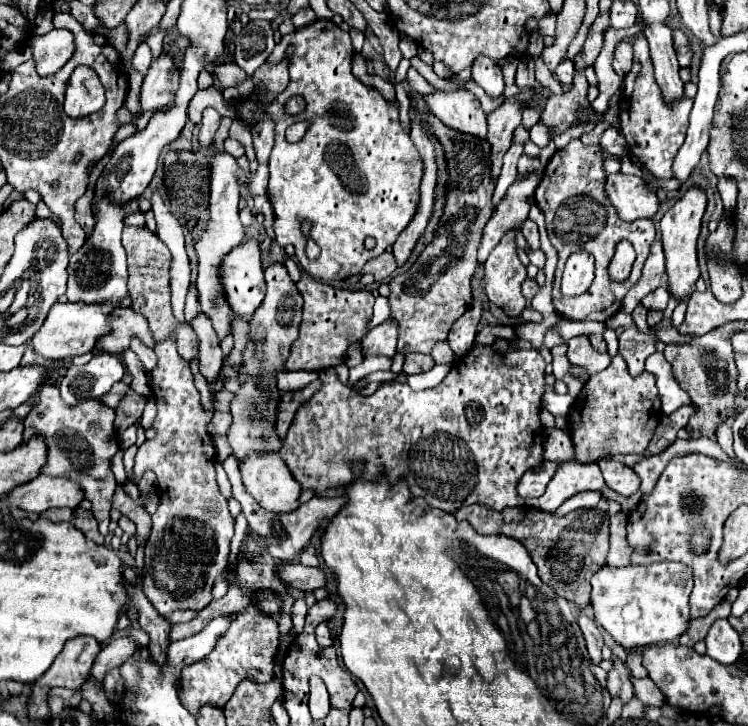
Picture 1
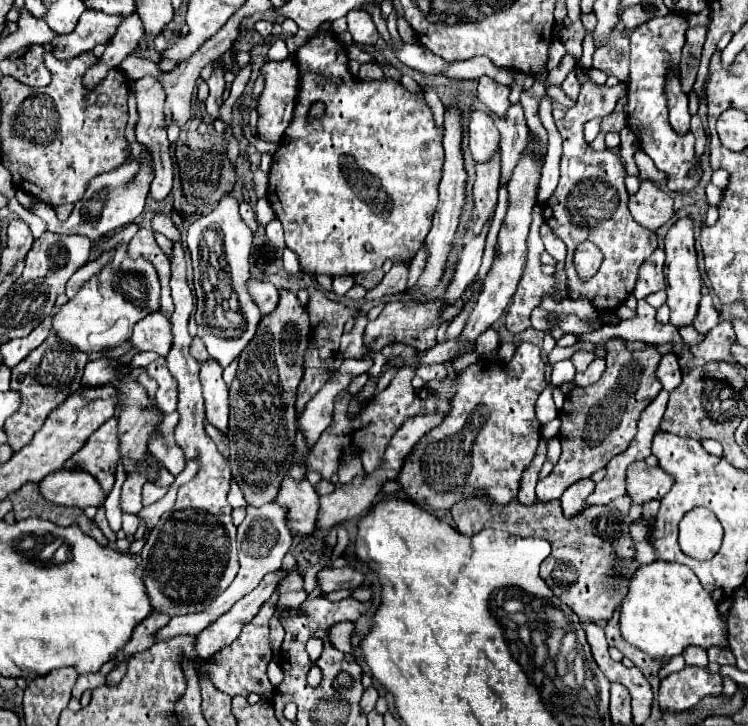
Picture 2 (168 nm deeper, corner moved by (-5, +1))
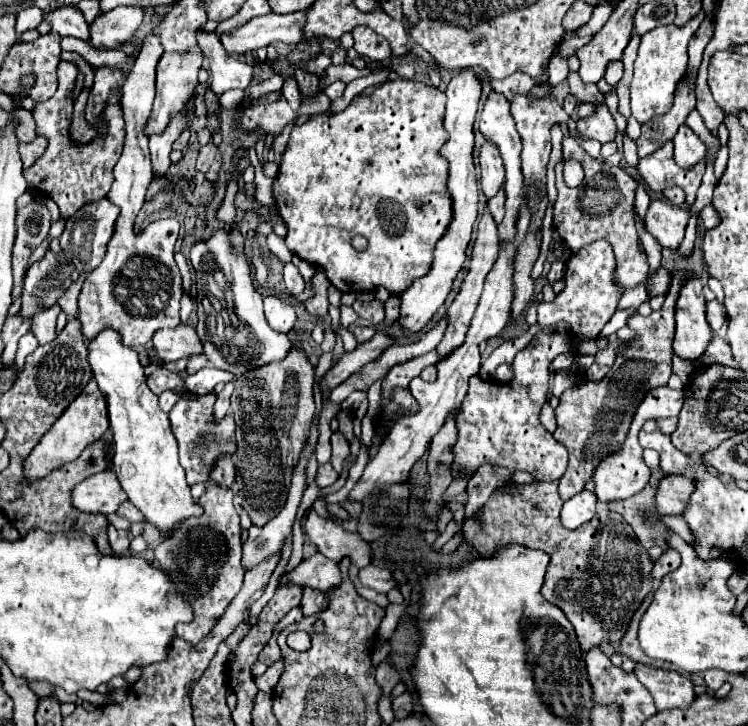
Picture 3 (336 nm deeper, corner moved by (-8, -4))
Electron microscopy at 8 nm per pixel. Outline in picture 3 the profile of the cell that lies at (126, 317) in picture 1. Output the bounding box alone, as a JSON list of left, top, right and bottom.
[151,323,203,361]

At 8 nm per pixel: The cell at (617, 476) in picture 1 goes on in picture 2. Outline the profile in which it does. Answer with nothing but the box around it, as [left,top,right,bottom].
[628,462,674,504]

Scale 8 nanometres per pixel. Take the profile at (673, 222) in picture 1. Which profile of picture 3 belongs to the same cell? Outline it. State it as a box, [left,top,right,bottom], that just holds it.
[673,275,713,359]

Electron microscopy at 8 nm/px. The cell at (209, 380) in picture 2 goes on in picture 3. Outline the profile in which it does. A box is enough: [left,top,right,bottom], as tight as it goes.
[209,453,235,487]

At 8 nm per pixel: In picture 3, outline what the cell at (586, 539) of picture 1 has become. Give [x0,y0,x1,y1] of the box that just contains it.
[461,481,655,651]

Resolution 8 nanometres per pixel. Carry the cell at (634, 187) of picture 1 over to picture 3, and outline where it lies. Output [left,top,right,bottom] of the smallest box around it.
[645,199,689,249]

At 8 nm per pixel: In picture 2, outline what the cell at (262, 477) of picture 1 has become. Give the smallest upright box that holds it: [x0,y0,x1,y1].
[274,478,318,536]

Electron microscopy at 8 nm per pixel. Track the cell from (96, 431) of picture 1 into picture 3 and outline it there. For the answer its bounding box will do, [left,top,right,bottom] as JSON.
[107,525,130,555]

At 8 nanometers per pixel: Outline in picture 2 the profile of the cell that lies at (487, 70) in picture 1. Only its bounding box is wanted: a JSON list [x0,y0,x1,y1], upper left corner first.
[478,78,510,118]

